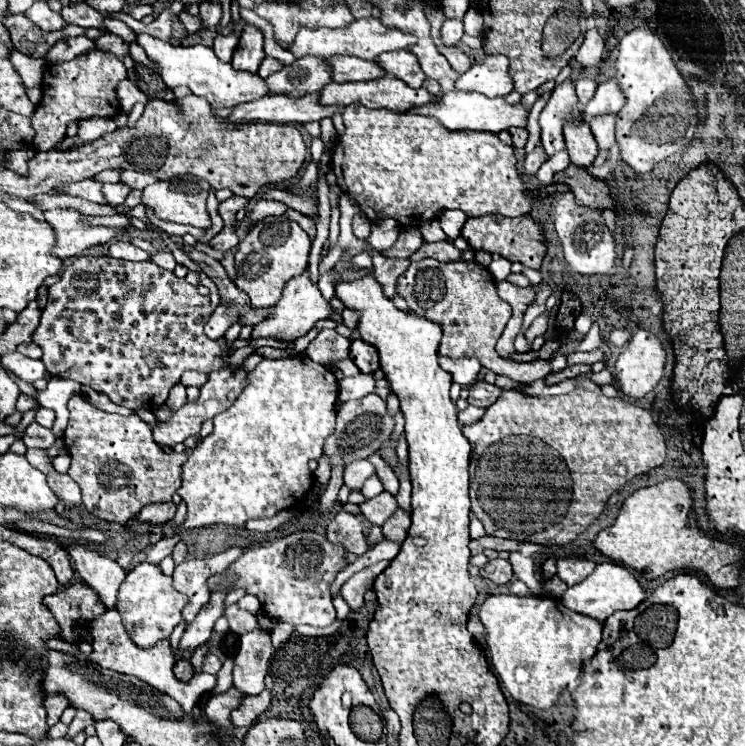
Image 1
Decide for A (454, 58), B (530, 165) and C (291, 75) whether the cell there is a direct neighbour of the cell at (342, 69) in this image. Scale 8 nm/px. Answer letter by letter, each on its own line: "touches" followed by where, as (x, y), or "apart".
A: apart
B: apart
C: touches (329, 68)

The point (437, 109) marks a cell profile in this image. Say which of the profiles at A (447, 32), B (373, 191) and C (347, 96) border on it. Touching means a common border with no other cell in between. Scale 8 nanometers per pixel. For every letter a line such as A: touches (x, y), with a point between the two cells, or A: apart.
A: apart
B: touches (447, 127)
C: touches (419, 104)

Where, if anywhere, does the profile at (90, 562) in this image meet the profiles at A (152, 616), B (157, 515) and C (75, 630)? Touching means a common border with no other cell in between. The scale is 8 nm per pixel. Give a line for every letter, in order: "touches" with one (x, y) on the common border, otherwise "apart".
A: touches (118, 589)
B: apart
C: touches (95, 593)

